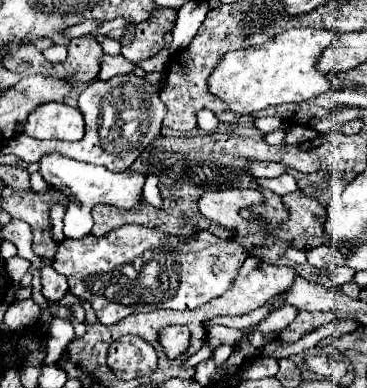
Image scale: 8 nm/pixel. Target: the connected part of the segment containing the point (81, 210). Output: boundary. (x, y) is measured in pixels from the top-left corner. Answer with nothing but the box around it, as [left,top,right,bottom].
[39,153,145,239]

